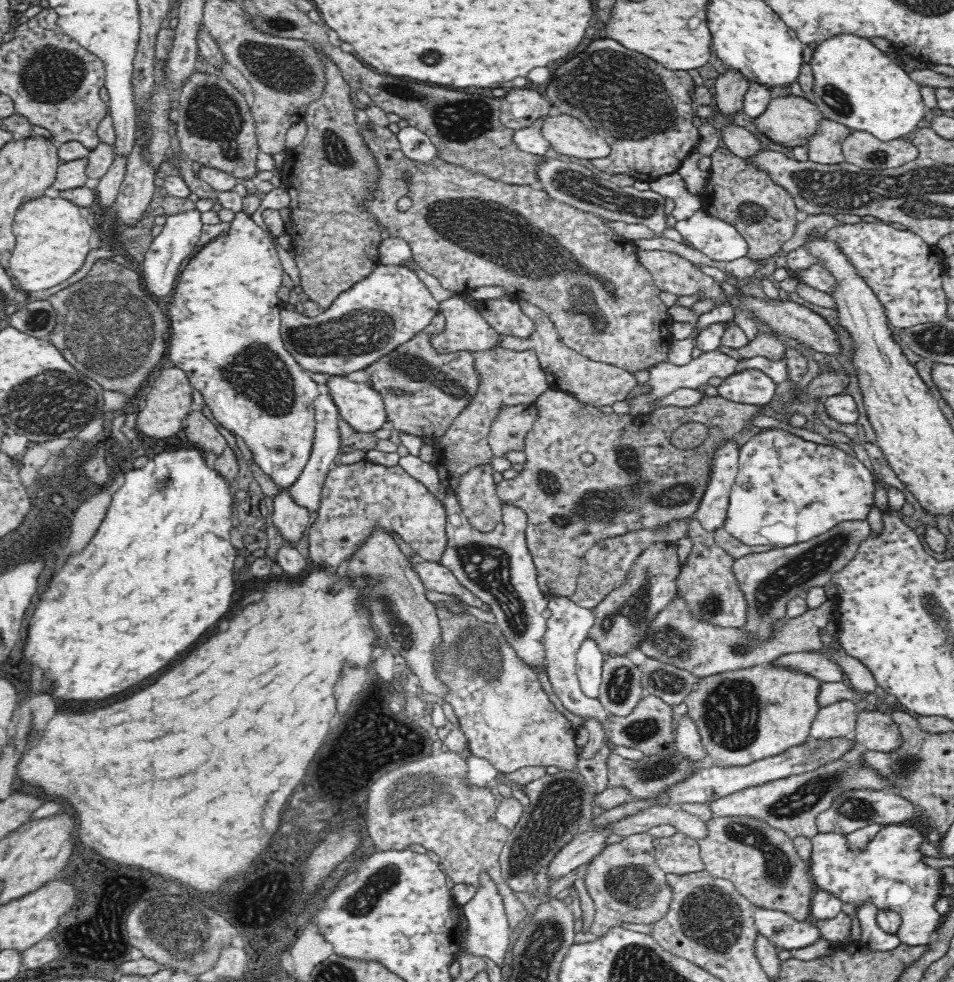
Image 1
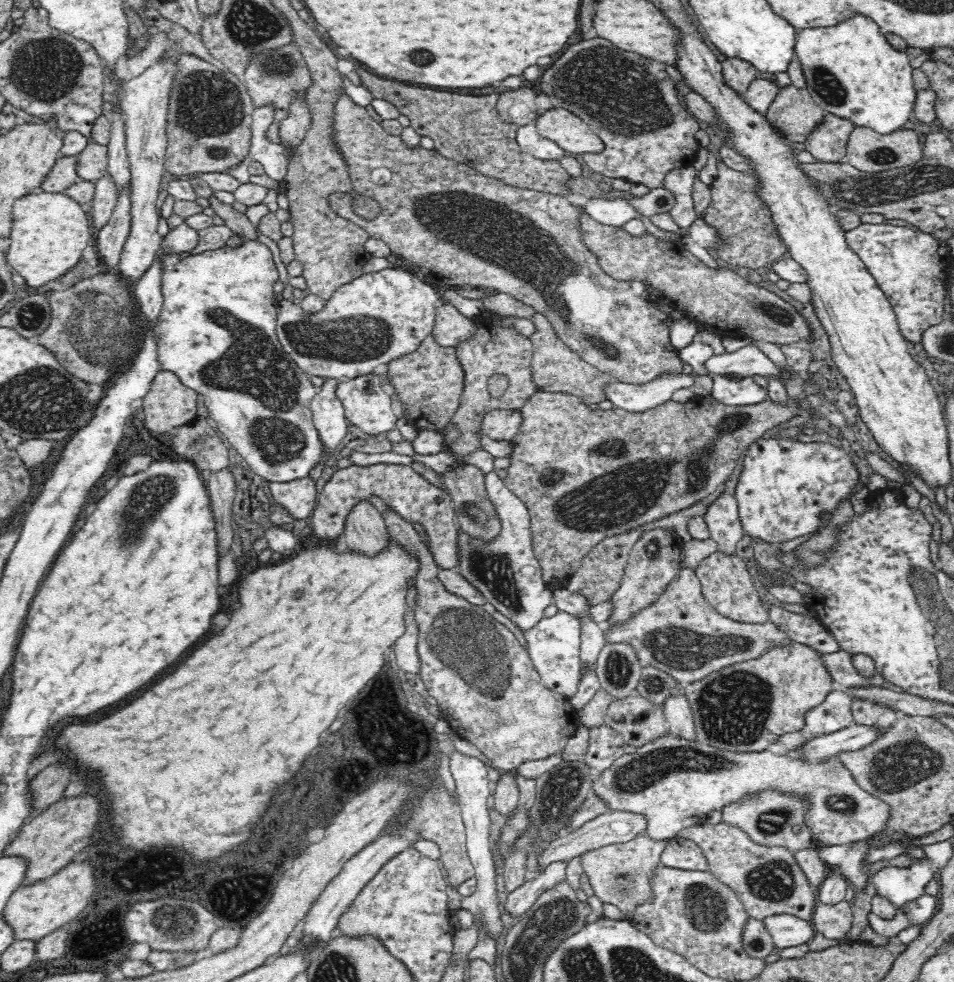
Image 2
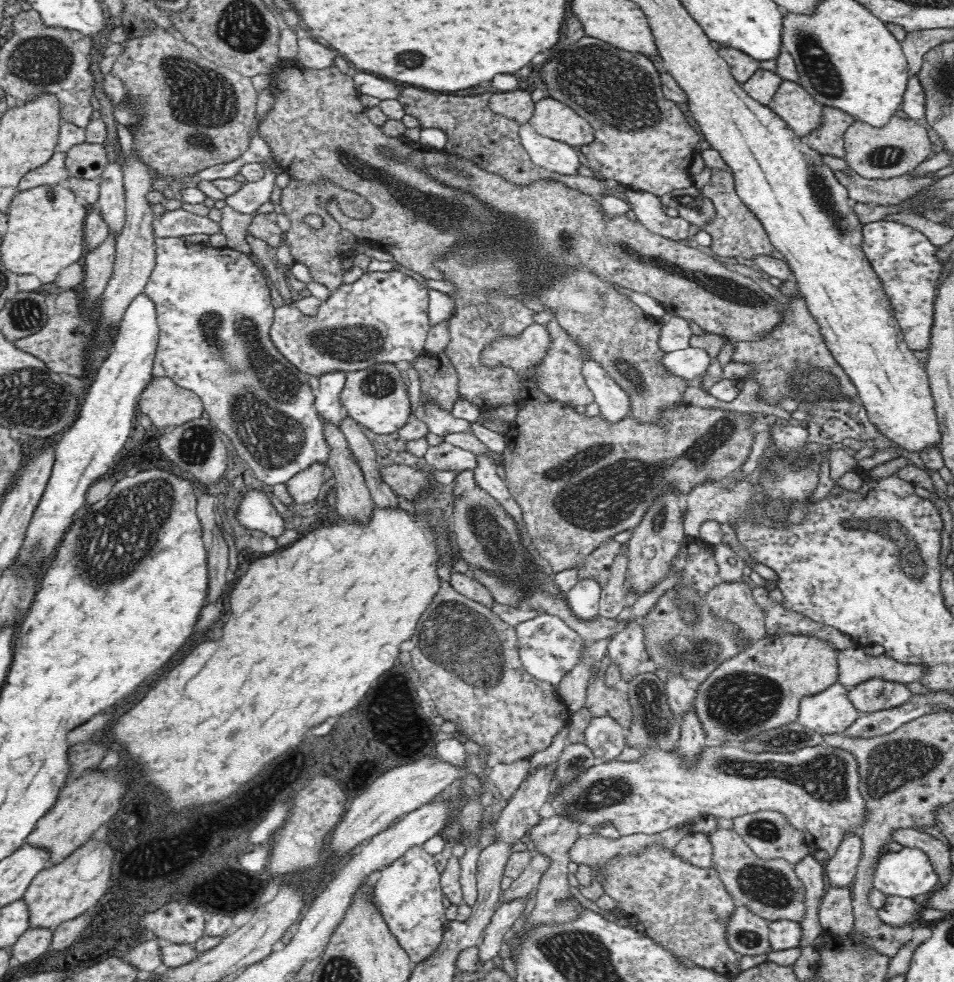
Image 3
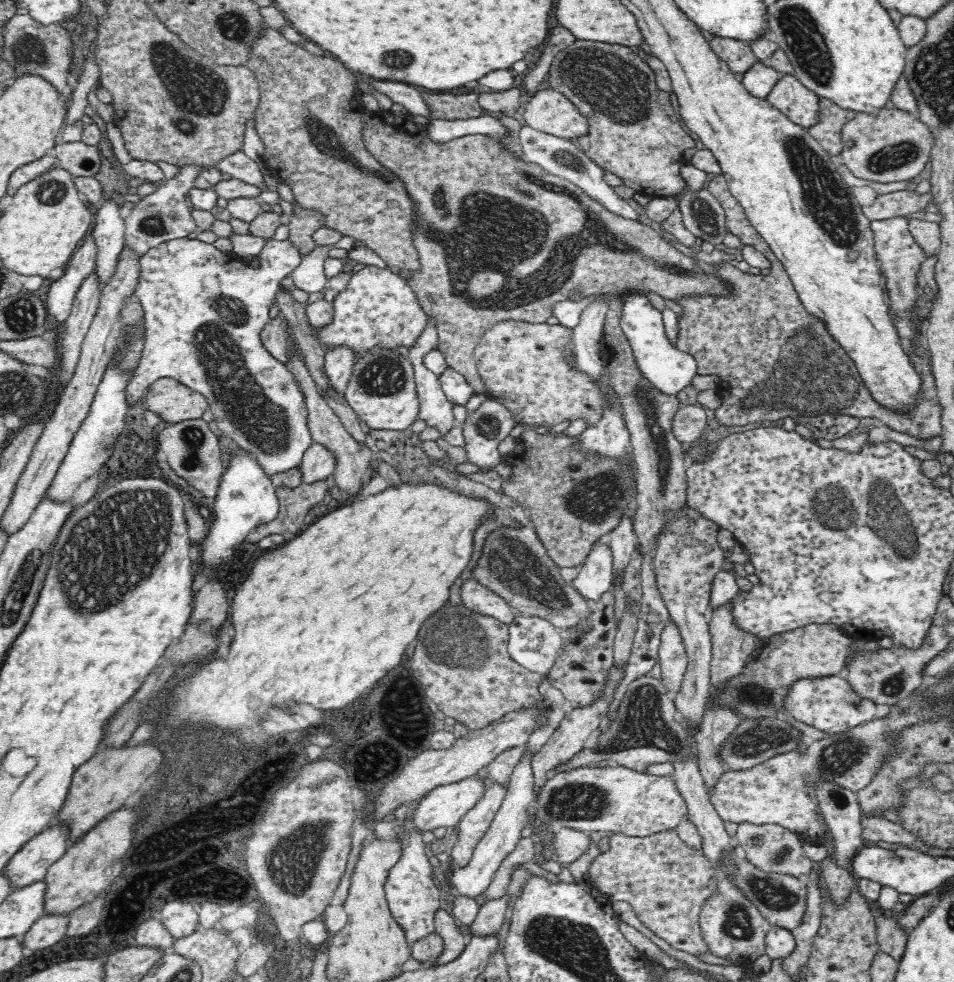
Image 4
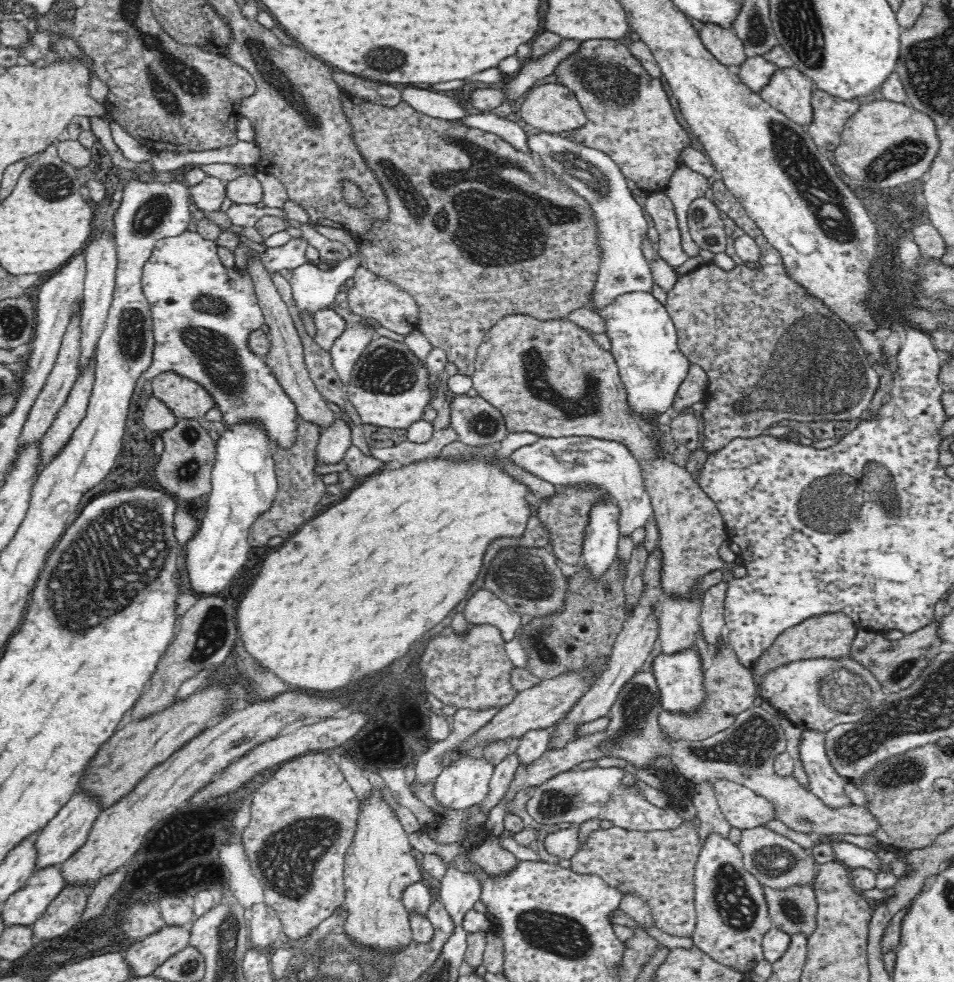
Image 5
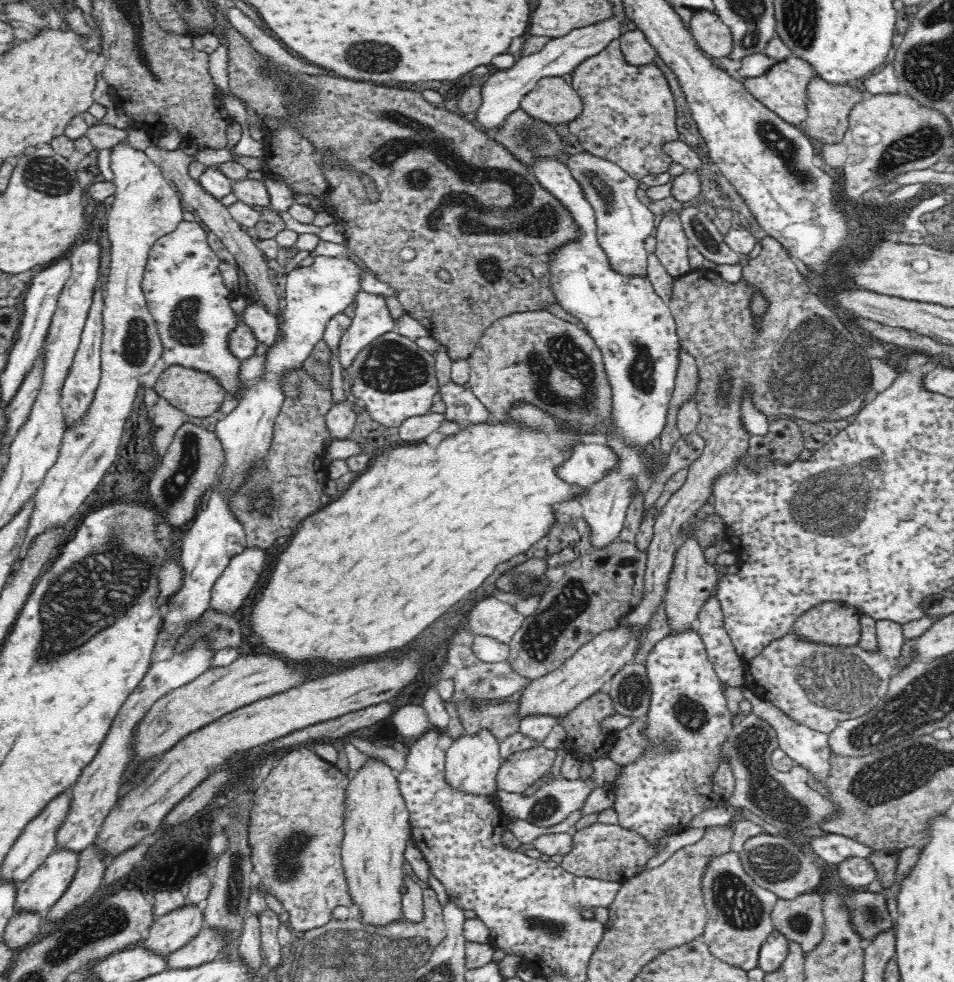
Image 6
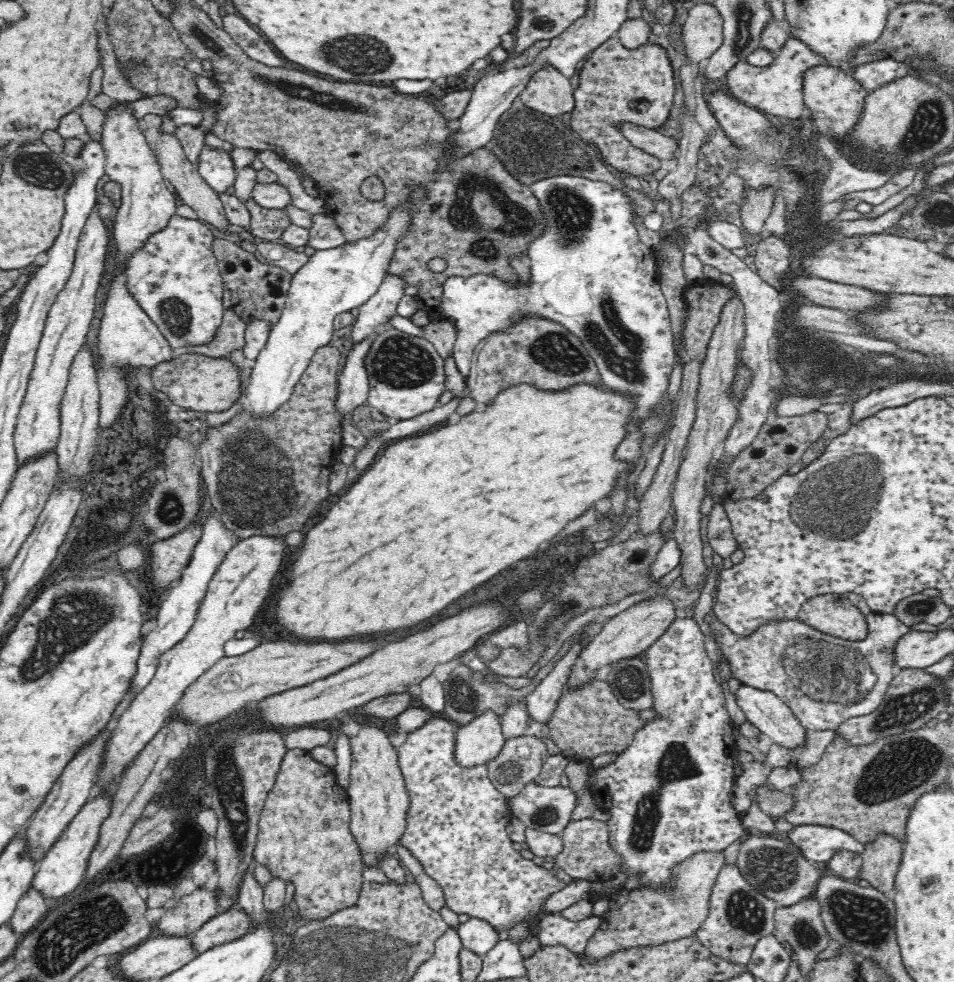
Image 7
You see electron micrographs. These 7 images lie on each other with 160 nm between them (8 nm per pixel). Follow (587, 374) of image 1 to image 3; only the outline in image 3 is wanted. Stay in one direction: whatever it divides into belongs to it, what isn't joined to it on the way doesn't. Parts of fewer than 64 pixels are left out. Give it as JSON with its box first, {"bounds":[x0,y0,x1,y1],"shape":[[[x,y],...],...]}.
{"bounds":[534,318,594,406],"shape":[[[556,318],[548,322],[547,328],[550,331],[550,337],[552,337],[552,346],[550,346],[548,354],[544,356],[540,368],[537,368],[540,380],[534,382],[540,382],[538,389],[550,395],[552,399],[571,406],[594,403],[594,396],[588,389],[580,370],[583,366],[583,359],[581,358],[583,351],[581,347],[576,343],[576,340],[568,335],[568,332],[564,331],[564,328],[560,327]]]}

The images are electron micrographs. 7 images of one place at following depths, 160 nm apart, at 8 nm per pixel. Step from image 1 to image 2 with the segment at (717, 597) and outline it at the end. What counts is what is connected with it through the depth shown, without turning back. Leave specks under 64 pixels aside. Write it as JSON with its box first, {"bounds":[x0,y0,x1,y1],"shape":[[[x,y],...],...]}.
{"bounds":[695,553,769,624],"shape":[[[712,553],[696,568],[695,573],[701,582],[701,591],[706,604],[712,605],[720,614],[748,624],[764,624],[769,621],[766,600],[758,583],[752,580],[751,565],[737,555],[726,557],[722,553]]]}

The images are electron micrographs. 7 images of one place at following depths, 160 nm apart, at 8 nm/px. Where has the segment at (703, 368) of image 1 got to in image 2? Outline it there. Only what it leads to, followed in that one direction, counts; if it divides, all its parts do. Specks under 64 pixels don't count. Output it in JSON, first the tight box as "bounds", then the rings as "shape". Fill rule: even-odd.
{"bounds":[605,345,781,412],"shape":[[[754,345],[746,346],[732,354],[713,355],[706,362],[706,369],[712,375],[720,374],[728,379],[742,379],[757,374],[781,380],[779,369]],[[660,375],[656,380],[637,386],[614,381],[605,385],[605,396],[614,409],[628,412],[642,412],[646,408],[654,408],[658,404],[675,399],[676,392],[689,389],[694,385],[695,375]]]}

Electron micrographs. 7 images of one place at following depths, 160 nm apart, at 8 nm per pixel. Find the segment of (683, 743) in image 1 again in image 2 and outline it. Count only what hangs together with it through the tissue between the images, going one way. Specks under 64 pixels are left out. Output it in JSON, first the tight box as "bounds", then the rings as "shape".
{"bounds":[662,694,697,740],"shape":[[[683,694],[668,696],[662,706],[665,720],[670,732],[686,740],[694,740],[697,736],[695,733],[695,718],[691,711],[688,697]]]}

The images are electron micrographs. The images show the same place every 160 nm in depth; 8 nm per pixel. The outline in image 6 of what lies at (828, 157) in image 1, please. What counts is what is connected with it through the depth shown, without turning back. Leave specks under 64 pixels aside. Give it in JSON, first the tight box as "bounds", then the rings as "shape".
{"bounds":[806,73,866,144],"shape":[[[819,73],[814,74],[814,78],[808,82],[806,88],[806,106],[808,108],[806,123],[806,134],[810,138],[819,140],[821,144],[826,142],[830,144],[841,143],[845,132],[849,127],[849,117],[852,108],[866,96],[866,91],[861,85],[850,84],[832,84],[826,82]]]}

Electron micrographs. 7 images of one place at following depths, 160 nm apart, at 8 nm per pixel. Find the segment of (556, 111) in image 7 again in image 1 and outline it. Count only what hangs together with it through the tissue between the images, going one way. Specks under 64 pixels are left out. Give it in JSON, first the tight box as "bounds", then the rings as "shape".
{"bounds":[541,114,611,158],"shape":[[[568,114],[547,116],[541,133],[551,144],[551,148],[564,156],[576,158],[604,158],[611,153],[610,145],[600,136],[588,130],[581,121]]]}

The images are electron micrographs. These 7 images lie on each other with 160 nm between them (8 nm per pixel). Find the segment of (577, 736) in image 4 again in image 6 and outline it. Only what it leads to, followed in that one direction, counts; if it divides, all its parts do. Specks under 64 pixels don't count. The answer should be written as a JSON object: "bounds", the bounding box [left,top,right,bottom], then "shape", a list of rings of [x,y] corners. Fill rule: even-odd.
{"bounds":[628,235,886,634],"shape":[[[768,235],[762,238],[761,245],[761,252],[755,258],[750,259],[747,266],[743,267],[741,272],[743,277],[738,282],[734,284],[726,282],[715,270],[696,269],[675,279],[672,296],[667,301],[677,325],[679,343],[688,350],[688,355],[693,357],[697,363],[699,382],[695,398],[701,419],[694,432],[705,440],[705,447],[700,459],[696,460],[687,470],[684,484],[669,498],[664,508],[658,513],[653,528],[654,536],[646,550],[647,567],[644,575],[646,592],[638,607],[634,608],[628,617],[629,624],[641,628],[643,634],[648,634],[648,622],[650,622],[652,614],[656,612],[656,607],[665,597],[673,568],[674,554],[684,526],[694,522],[696,511],[708,502],[713,494],[714,483],[722,475],[738,468],[747,454],[751,436],[744,431],[744,427],[740,423],[740,402],[743,389],[747,385],[754,387],[755,407],[759,408],[760,412],[763,412],[764,416],[768,418],[792,417],[796,422],[808,420],[811,423],[824,420],[844,420],[845,417],[852,418],[857,412],[860,412],[860,405],[865,402],[871,373],[868,356],[881,359],[886,354],[882,343],[871,338],[869,334],[857,328],[849,320],[850,313],[844,309],[839,310],[838,307],[834,308],[824,304],[820,294],[816,296],[809,291],[808,286],[800,277],[796,265],[792,264],[787,250],[773,236]],[[746,282],[751,282],[755,288],[759,288],[769,300],[770,307],[762,318],[760,334],[755,334],[755,320],[748,309],[750,291],[748,291]],[[726,372],[727,376],[732,379],[732,394],[725,405],[720,405],[717,402],[717,389]]]}

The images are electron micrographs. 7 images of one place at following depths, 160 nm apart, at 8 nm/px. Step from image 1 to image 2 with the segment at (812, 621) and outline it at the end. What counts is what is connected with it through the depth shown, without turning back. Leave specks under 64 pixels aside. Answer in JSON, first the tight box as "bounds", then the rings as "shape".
{"bounds":[604,569,789,684],"shape":[[[680,569],[677,577],[668,584],[665,592],[652,605],[634,612],[628,620],[616,622],[604,628],[606,642],[626,642],[634,647],[642,666],[651,666],[668,673],[674,680],[684,684],[695,683],[711,672],[722,670],[730,664],[738,664],[758,658],[766,648],[776,644],[788,644],[789,638],[772,621],[764,624],[736,622],[720,614],[712,605],[706,604],[701,582],[692,569]]]}

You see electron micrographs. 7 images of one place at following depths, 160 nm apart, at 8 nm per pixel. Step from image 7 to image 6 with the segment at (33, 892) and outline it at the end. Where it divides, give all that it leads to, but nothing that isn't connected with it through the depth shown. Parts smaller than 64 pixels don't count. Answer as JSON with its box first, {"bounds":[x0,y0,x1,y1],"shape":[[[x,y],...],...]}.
{"bounds":[3,910,44,950],"shape":[[[16,910],[6,925],[3,940],[10,949],[20,950],[30,944],[40,930],[40,923],[44,923],[42,912],[31,910]]]}

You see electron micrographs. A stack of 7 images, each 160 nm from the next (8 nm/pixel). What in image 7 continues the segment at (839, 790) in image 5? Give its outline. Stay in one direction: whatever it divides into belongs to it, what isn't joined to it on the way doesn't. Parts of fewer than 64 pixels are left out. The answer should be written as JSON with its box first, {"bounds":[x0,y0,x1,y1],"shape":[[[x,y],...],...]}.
{"bounds":[733,683,806,749],"shape":[[[740,683],[733,695],[748,722],[776,744],[791,749],[806,742],[806,729],[773,692]]]}

